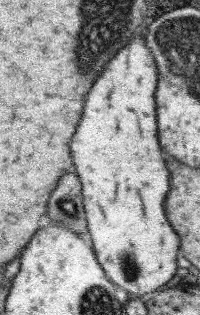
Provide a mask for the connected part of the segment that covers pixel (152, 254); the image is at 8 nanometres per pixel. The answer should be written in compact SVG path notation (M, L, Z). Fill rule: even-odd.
M137 35L131 45L127 45L119 55L107 65L101 79L97 79L91 95L87 99L87 111L83 115L83 123L79 123L79 131L73 143L73 159L83 181L85 207L87 207L87 223L89 233L95 243L95 253L99 255L99 263L110 279L124 288L130 296L148 298L161 287L165 287L175 273L179 271L177 255L181 247L179 235L173 231L167 211L165 197L169 193L169 169L163 159L163 149L159 143L157 129L157 63L153 59L151 49L145 45L143 37Z

